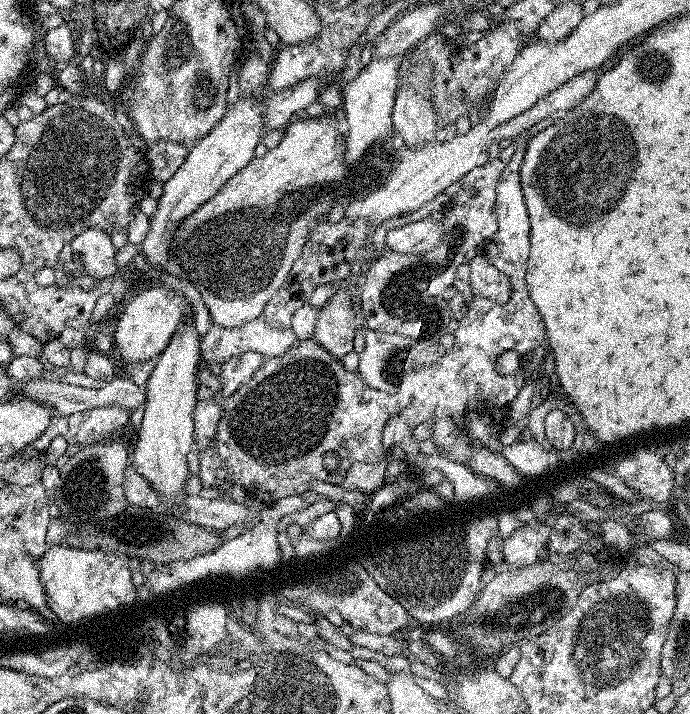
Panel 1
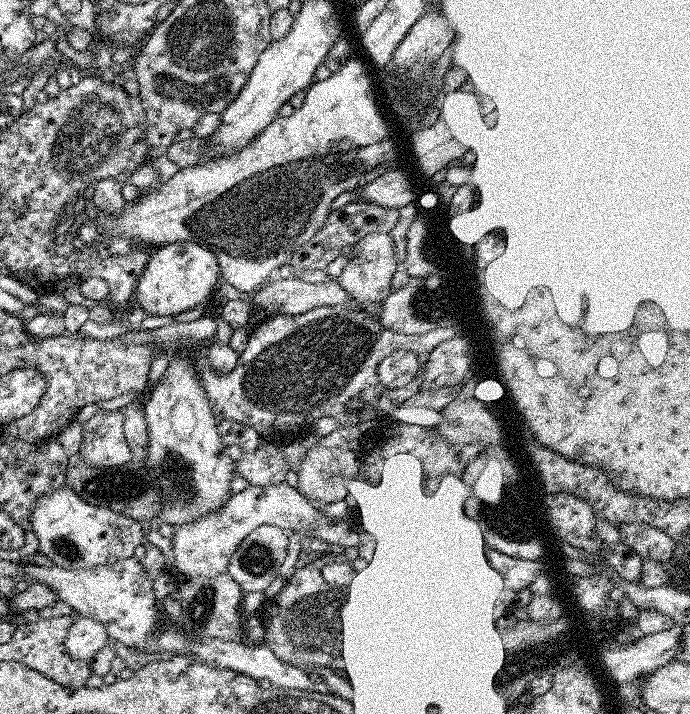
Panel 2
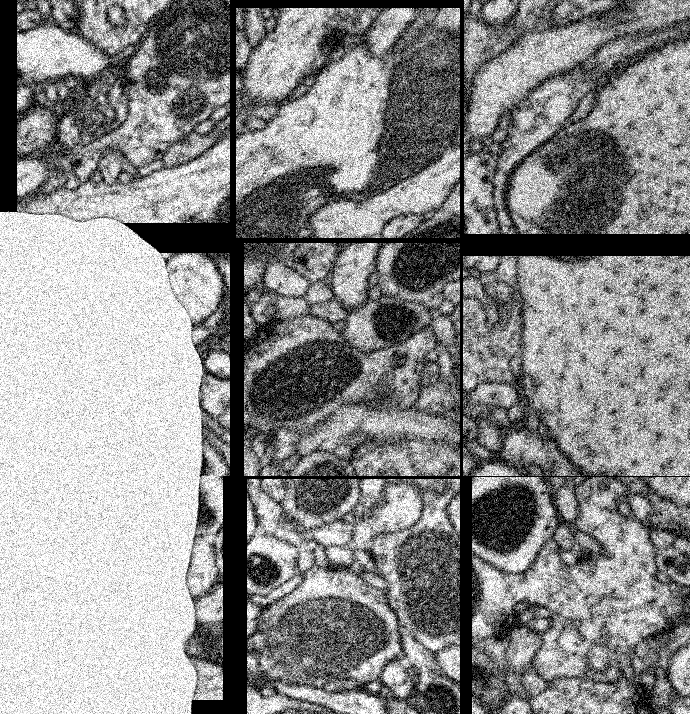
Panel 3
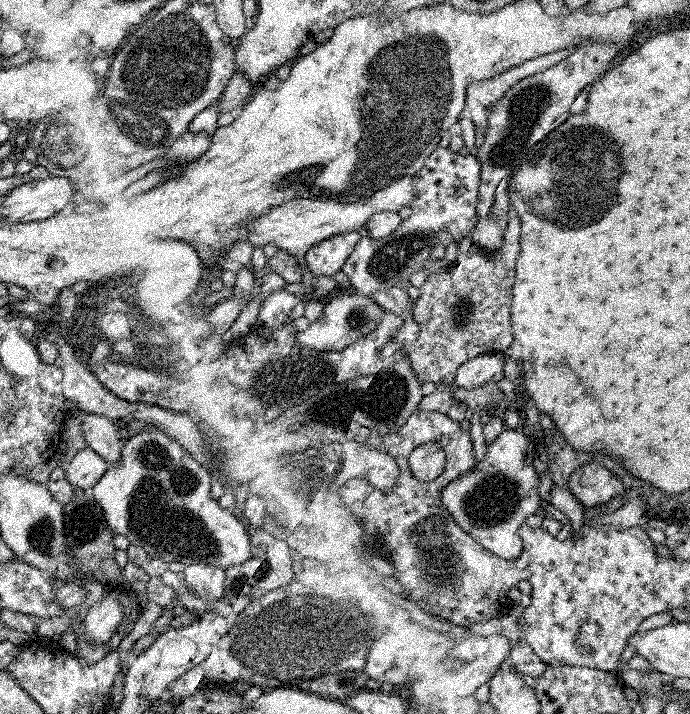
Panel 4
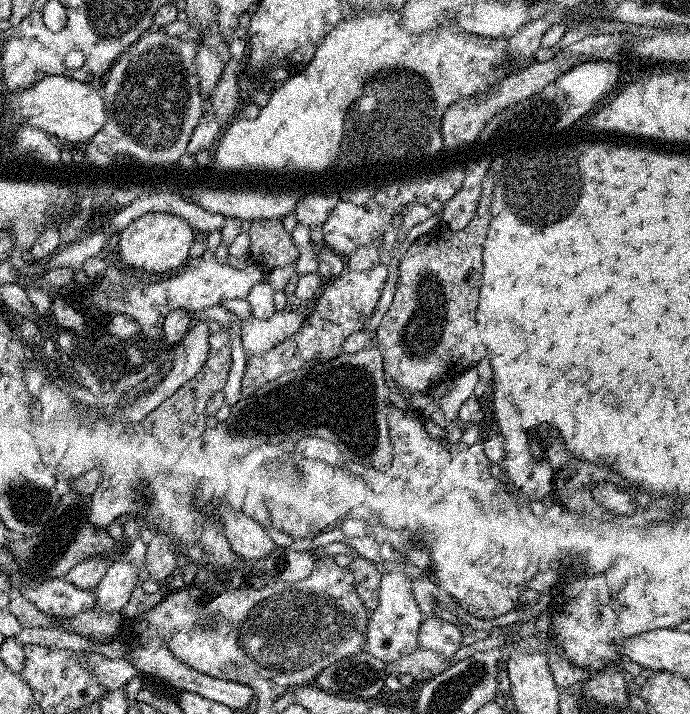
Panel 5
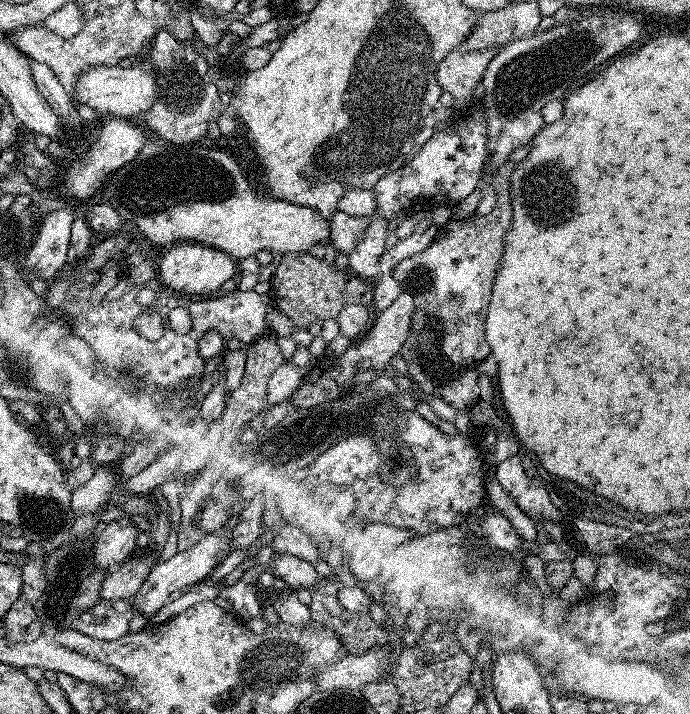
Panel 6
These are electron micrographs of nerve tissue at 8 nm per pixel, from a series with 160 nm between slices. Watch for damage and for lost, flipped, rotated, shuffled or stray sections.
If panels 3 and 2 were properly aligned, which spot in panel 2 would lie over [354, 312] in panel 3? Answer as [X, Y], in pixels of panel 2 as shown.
[371, 294]

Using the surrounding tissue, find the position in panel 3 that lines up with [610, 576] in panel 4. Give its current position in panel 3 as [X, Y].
[618, 595]

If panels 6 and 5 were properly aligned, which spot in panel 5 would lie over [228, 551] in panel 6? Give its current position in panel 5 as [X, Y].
[203, 533]

